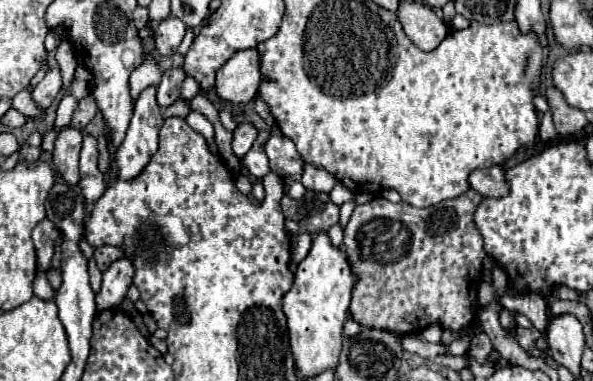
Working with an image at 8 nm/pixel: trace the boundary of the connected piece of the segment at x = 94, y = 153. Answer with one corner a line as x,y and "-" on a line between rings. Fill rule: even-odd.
86,136
82,144
82,154
80,154
80,188
86,198
86,202
94,204
102,194
104,194
104,180
102,172
96,166
98,160
98,150
96,150
96,138

